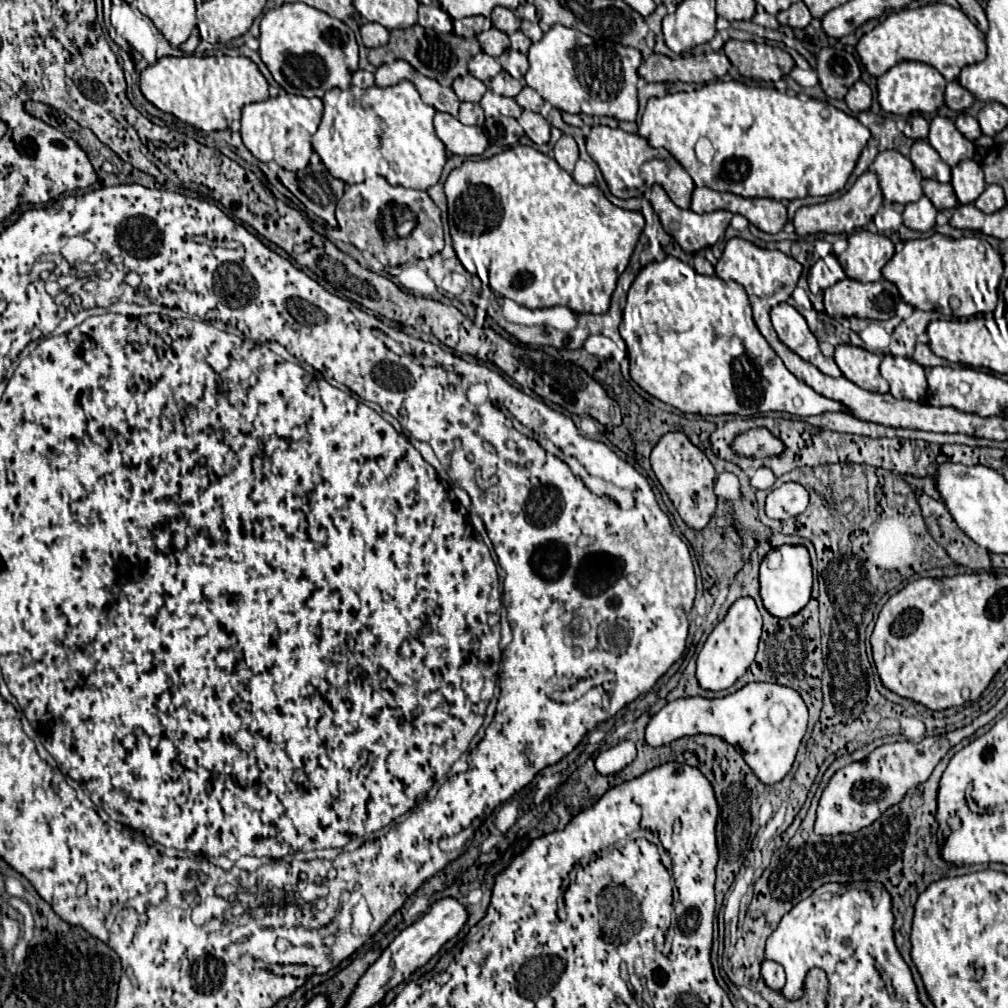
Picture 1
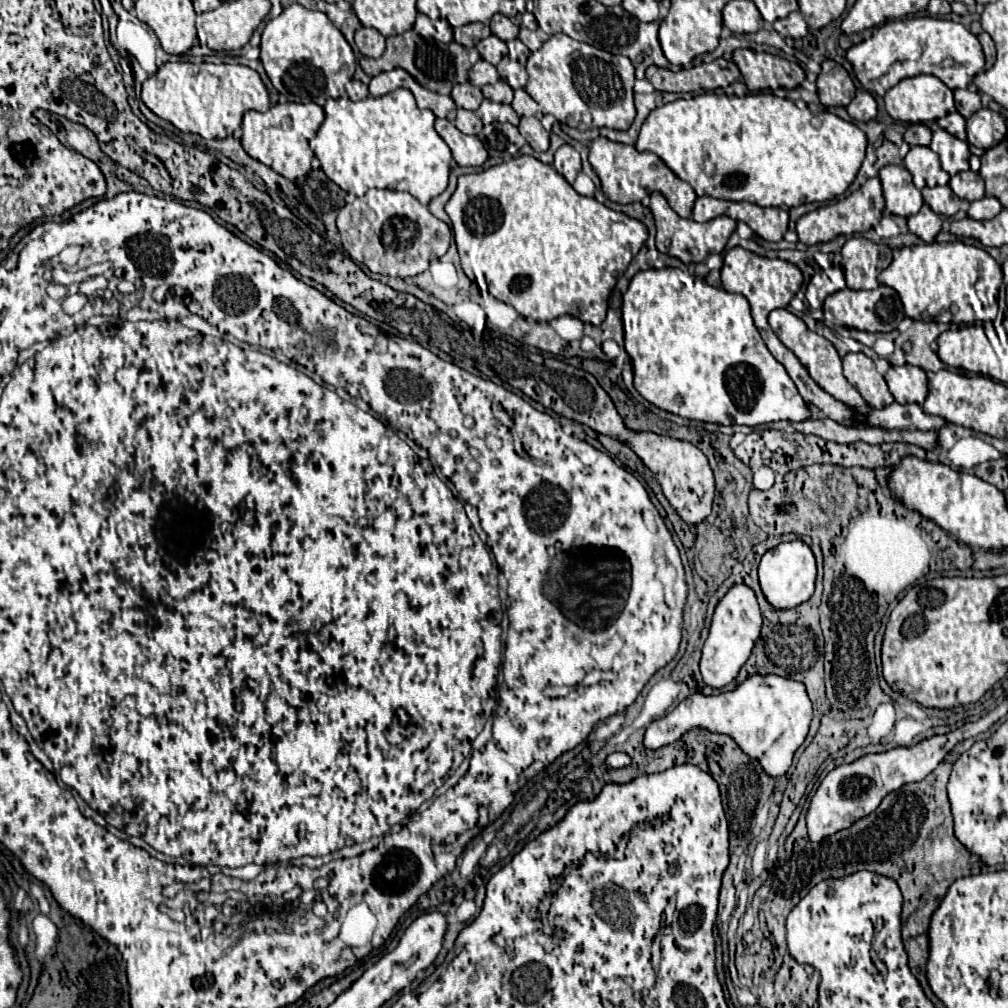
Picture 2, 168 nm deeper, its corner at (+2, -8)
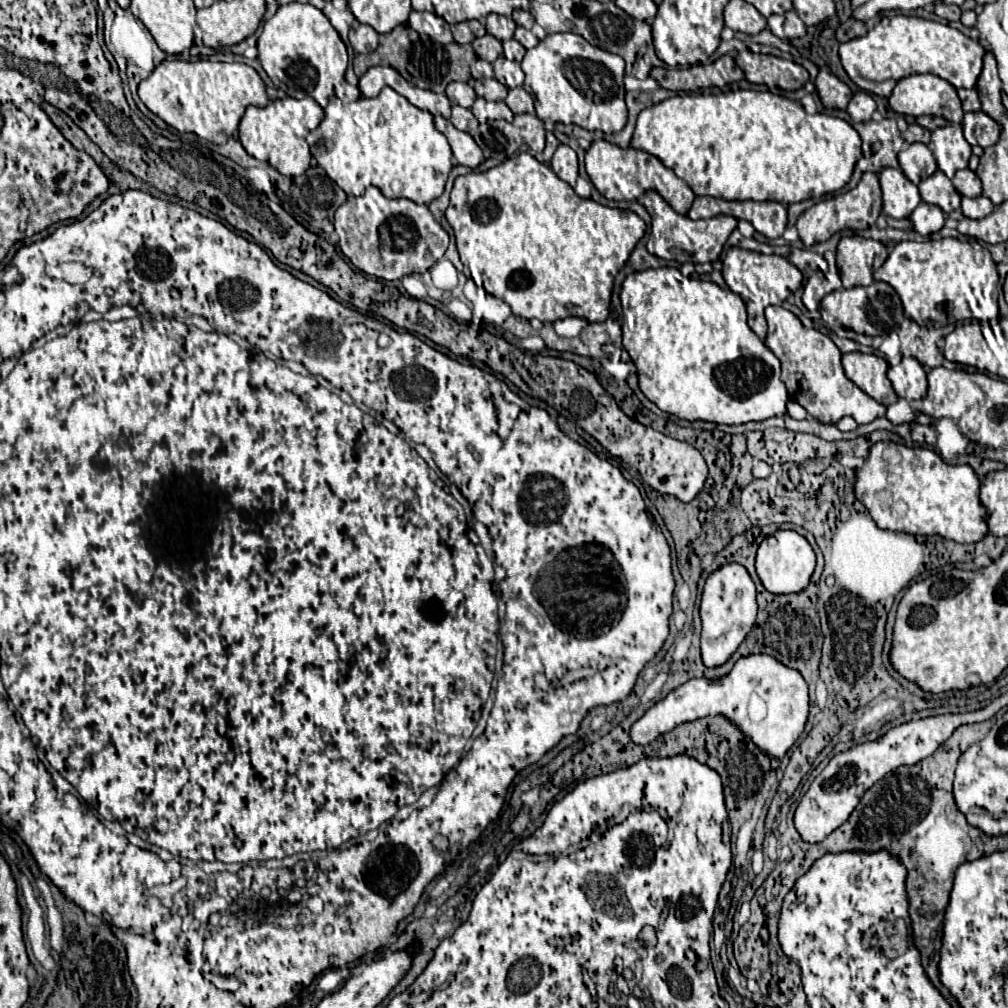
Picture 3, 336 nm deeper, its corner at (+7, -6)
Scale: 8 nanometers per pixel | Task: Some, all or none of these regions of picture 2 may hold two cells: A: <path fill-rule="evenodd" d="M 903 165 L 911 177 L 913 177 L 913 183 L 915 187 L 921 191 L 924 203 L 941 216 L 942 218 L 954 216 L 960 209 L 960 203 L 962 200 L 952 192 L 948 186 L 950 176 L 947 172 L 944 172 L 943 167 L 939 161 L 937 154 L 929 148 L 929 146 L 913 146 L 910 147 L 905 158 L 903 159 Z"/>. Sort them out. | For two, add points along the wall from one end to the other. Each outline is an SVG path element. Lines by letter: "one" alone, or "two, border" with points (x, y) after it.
A: two, border (947, 185), (925, 186), (920, 190)

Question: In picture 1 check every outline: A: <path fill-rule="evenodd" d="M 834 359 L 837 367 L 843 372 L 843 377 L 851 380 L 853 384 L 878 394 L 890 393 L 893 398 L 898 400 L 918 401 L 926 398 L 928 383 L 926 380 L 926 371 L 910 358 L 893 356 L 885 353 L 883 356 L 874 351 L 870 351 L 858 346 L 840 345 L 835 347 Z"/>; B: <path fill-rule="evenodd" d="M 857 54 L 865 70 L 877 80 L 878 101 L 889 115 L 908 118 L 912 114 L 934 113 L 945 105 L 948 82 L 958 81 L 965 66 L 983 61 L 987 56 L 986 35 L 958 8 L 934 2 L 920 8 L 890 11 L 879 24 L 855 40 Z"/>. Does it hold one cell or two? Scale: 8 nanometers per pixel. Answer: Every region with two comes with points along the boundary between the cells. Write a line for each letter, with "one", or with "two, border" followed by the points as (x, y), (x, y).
A: two, border (882, 356), (879, 372), (888, 384), (890, 392)
B: two, border (876, 78), (900, 61), (912, 60), (932, 65), (947, 82)

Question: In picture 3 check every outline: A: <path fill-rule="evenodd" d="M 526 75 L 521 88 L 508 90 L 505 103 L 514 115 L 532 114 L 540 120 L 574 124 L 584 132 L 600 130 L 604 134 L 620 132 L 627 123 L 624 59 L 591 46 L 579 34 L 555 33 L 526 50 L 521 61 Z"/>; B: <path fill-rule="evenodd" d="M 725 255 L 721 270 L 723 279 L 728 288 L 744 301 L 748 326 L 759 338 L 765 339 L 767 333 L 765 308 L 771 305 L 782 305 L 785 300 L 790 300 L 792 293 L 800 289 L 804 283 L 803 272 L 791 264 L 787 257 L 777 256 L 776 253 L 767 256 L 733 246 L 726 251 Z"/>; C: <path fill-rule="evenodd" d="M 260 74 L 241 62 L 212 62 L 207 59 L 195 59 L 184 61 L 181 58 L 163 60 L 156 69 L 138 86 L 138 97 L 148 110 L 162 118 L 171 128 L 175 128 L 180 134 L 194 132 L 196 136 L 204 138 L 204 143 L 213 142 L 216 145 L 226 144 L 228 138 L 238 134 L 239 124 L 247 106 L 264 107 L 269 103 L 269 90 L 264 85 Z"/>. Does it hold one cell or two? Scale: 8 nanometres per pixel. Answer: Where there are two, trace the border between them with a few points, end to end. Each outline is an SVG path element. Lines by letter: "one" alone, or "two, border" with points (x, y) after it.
A: two, border (523, 86), (533, 100), (535, 112)
B: one
C: one

